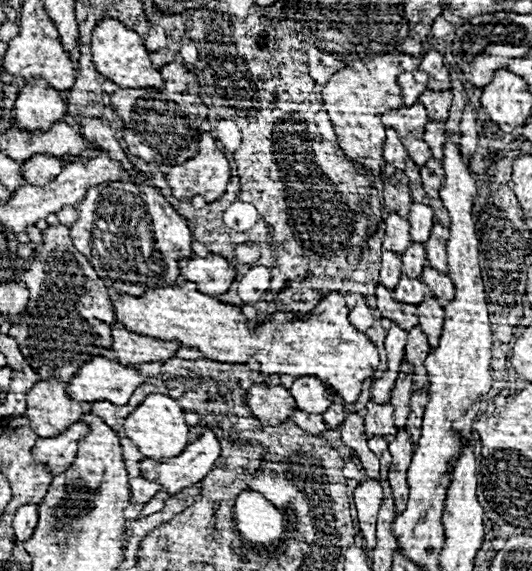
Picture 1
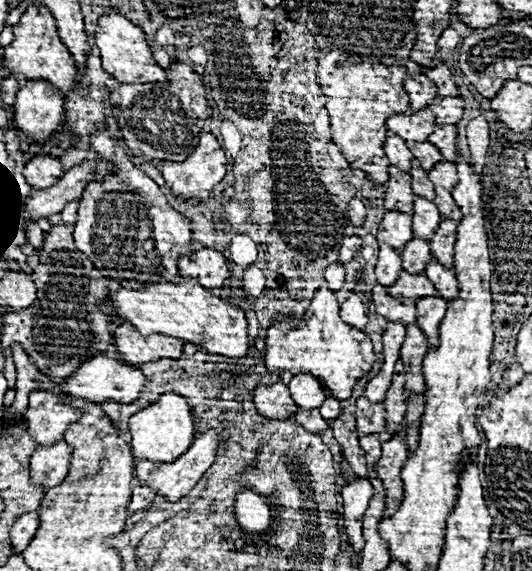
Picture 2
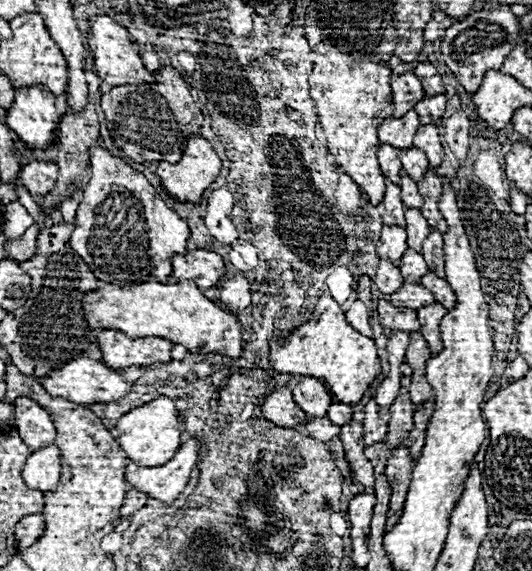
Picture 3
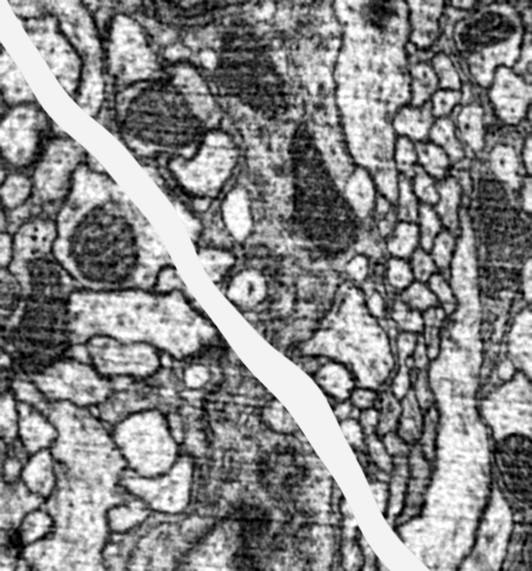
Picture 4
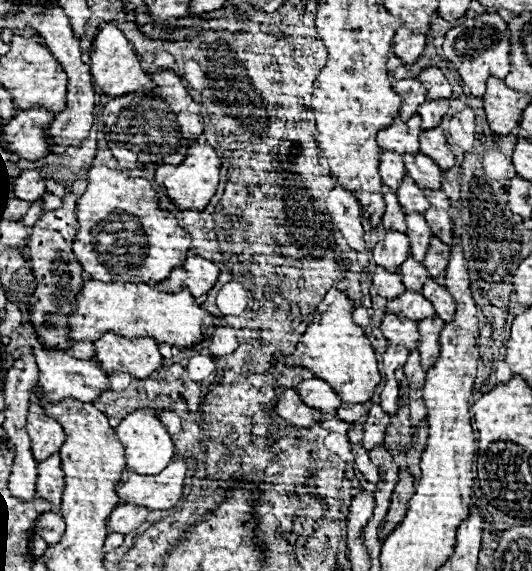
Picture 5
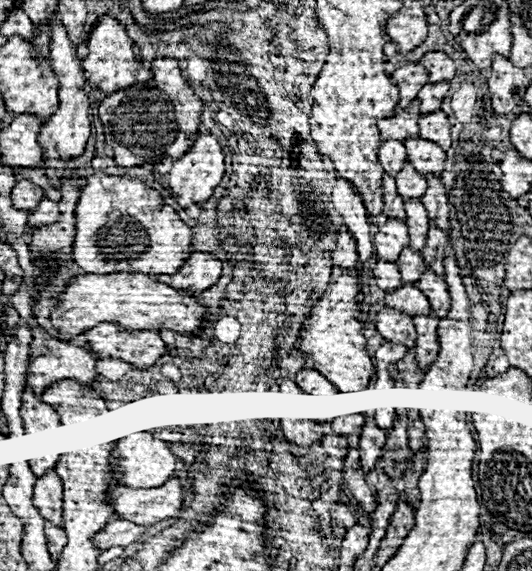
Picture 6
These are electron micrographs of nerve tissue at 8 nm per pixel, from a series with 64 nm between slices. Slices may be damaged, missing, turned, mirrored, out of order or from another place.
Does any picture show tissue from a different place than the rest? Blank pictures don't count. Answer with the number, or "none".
none

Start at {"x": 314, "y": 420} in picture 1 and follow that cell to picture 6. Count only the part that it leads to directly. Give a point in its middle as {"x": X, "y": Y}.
{"x": 333, "y": 446}

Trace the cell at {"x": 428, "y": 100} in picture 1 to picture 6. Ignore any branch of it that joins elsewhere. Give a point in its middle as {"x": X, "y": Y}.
{"x": 432, "y": 95}

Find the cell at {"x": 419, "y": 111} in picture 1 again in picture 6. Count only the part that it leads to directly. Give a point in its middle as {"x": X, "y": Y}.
{"x": 404, "y": 125}

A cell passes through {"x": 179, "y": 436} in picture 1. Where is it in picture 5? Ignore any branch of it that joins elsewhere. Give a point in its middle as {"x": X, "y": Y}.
{"x": 148, "y": 448}

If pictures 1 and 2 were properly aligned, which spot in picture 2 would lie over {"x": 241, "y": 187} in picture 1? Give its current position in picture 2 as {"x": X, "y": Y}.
{"x": 236, "y": 184}

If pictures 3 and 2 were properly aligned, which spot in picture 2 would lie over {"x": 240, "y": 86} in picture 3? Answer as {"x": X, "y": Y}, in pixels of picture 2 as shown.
{"x": 249, "y": 83}

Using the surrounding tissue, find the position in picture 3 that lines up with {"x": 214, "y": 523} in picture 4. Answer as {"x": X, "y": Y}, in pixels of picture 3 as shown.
{"x": 208, "y": 512}

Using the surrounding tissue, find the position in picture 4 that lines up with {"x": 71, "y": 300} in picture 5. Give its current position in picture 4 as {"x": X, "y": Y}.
{"x": 56, "y": 306}

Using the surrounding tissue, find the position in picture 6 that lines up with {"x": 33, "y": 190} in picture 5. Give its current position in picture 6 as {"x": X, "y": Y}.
{"x": 30, "y": 196}

